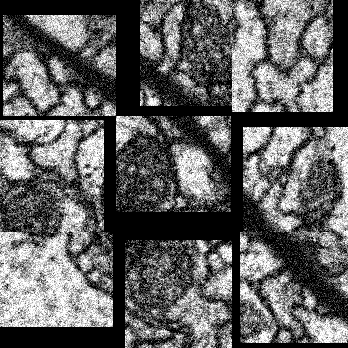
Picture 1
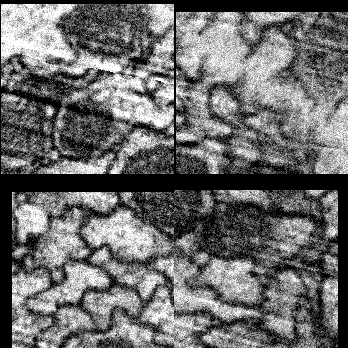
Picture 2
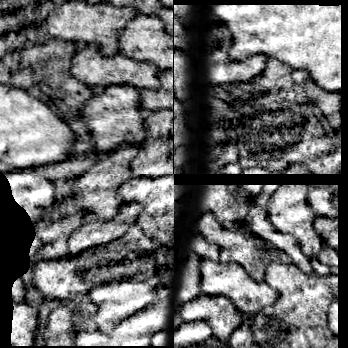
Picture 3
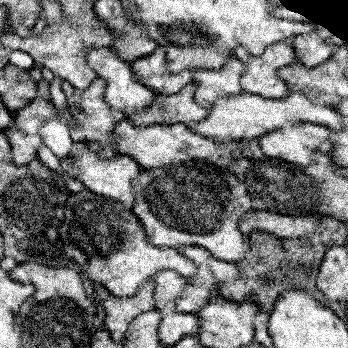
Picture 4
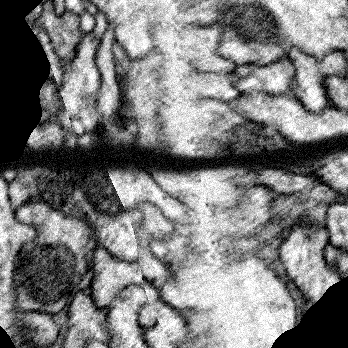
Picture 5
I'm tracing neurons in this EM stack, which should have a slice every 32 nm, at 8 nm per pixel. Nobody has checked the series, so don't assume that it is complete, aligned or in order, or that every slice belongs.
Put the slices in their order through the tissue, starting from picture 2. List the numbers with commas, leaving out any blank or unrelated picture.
2, 4, 1, 5, 3

